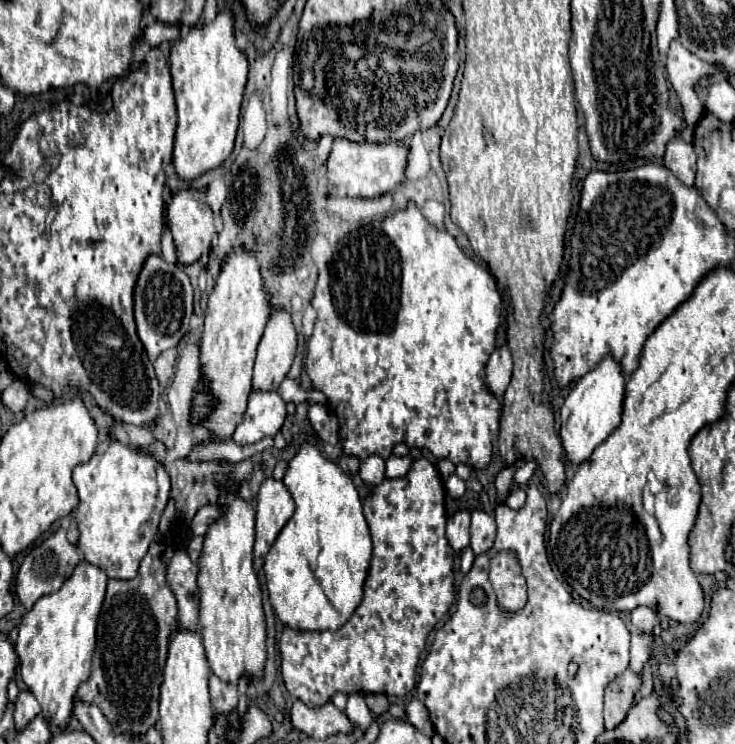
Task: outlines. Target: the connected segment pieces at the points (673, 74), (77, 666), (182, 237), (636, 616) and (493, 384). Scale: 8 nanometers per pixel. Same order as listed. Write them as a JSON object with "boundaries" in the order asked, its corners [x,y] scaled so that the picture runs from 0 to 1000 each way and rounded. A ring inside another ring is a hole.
{"boundaries":[[[[914,55],[909,77],[906,77],[906,95],[909,106],[922,125],[931,147],[931,160],[936,173],[944,173],[950,160],[955,157],[955,141],[950,138],[950,130],[944,125],[944,114],[955,101],[971,101],[977,93],[950,77],[944,77],[939,69],[933,69],[922,55]]],[[[109,754],[87,786],[76,797],[54,802],[27,835],[22,859],[27,907],[52,940],[60,966],[71,974],[90,977],[98,961],[103,926],[122,910],[131,870],[131,837],[144,800],[144,781],[147,776],[136,762]]],[[[248,254],[248,257],[237,259],[231,267],[231,276],[227,276],[226,297],[230,309],[234,310],[245,353],[259,356],[259,353],[269,351],[275,345],[275,340],[280,340],[286,335],[294,305],[291,305],[291,286],[280,273],[278,254]]],[[[865,816],[857,827],[860,827],[863,843],[876,848],[876,851],[887,851],[890,840],[895,837],[895,829],[893,829],[893,824],[884,816]]],[[[683,464],[672,469],[672,474],[667,477],[667,485],[661,491],[661,517],[667,520],[667,526],[672,526],[678,536],[683,536],[694,515],[694,507],[697,507],[697,474],[691,464]]]]}

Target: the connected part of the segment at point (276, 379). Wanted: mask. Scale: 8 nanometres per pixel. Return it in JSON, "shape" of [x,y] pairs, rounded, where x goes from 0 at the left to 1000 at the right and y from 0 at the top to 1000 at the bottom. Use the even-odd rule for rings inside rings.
{"shape":[[[373,410],[356,458],[351,464],[351,480],[346,491],[343,523],[370,526],[378,523],[389,507],[403,477],[403,442],[384,410]]]}

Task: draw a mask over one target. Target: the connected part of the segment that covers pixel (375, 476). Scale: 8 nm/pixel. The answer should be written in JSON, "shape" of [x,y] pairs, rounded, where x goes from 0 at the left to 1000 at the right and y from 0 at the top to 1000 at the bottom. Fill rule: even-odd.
{"shape":[[[506,612],[503,617],[498,617],[498,622],[490,625],[490,641],[501,655],[517,652],[522,647],[522,620]]]}

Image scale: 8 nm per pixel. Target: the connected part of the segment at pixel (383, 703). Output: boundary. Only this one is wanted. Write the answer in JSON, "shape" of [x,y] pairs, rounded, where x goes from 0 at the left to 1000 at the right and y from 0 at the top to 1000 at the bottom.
{"shape":[[[501,934],[498,942],[501,942],[501,950],[503,950],[503,956],[506,956],[509,961],[520,961],[520,958],[525,958],[528,950],[531,950],[531,942],[528,942],[525,934]]]}

